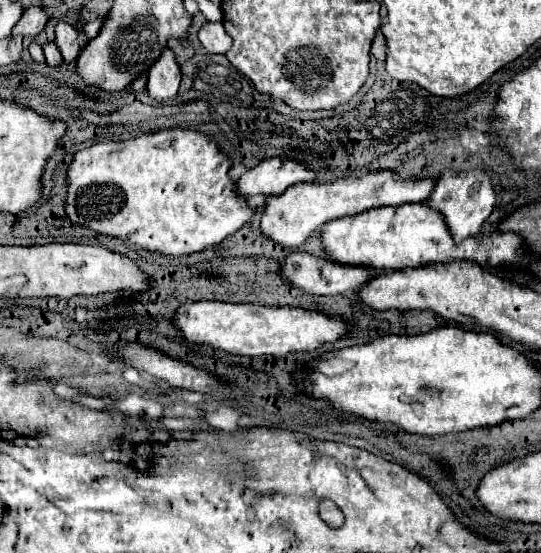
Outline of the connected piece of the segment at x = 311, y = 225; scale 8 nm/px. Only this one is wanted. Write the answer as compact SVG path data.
M372 171L360 179L348 177L348 179L330 183L330 185L298 183L298 185L286 189L286 193L282 193L282 195L266 197L264 215L260 221L260 233L280 247L298 247L328 221L334 221L338 217L358 215L372 207L424 201L424 199L428 199L432 187L434 187L434 181L400 179L398 175L394 175L390 171Z

